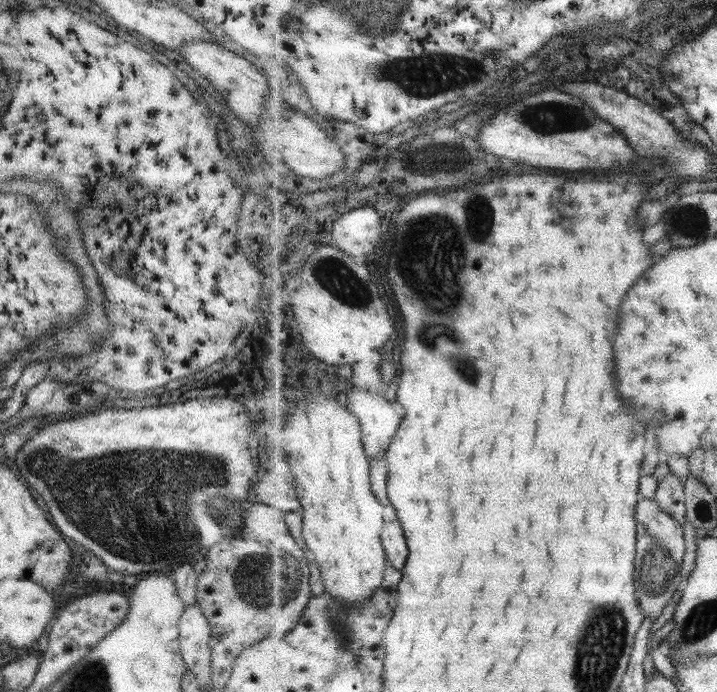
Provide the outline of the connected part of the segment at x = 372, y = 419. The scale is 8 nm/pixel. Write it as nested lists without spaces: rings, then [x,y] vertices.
[[[356,387],[348,394],[347,405],[363,422],[364,442],[368,458],[384,456],[385,450],[390,448],[400,426],[404,414],[396,412],[396,406],[386,395],[379,395],[372,391]]]

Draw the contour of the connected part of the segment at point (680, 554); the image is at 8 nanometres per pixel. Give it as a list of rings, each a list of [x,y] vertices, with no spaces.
[[[644,498],[638,504],[639,556],[637,558],[636,582],[642,611],[648,617],[660,618],[664,608],[668,608],[674,594],[680,590],[684,576],[684,556],[686,556],[686,536],[684,526],[678,519],[655,500]]]

